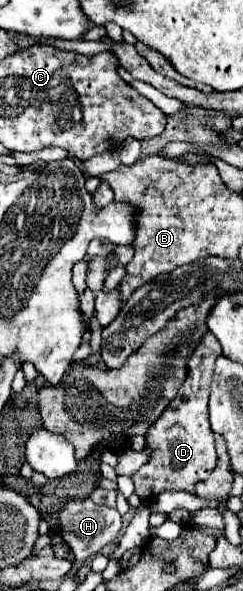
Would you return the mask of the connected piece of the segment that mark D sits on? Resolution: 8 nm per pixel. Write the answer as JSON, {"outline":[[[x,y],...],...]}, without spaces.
{"outline":[[[206,332],[192,356],[186,360],[188,374],[172,404],[162,412],[146,434],[146,444],[152,450],[150,460],[132,476],[140,498],[154,498],[164,490],[194,492],[194,484],[206,480],[216,466],[215,439],[208,428],[208,388],[214,372],[214,360],[222,354],[218,340]]]}

